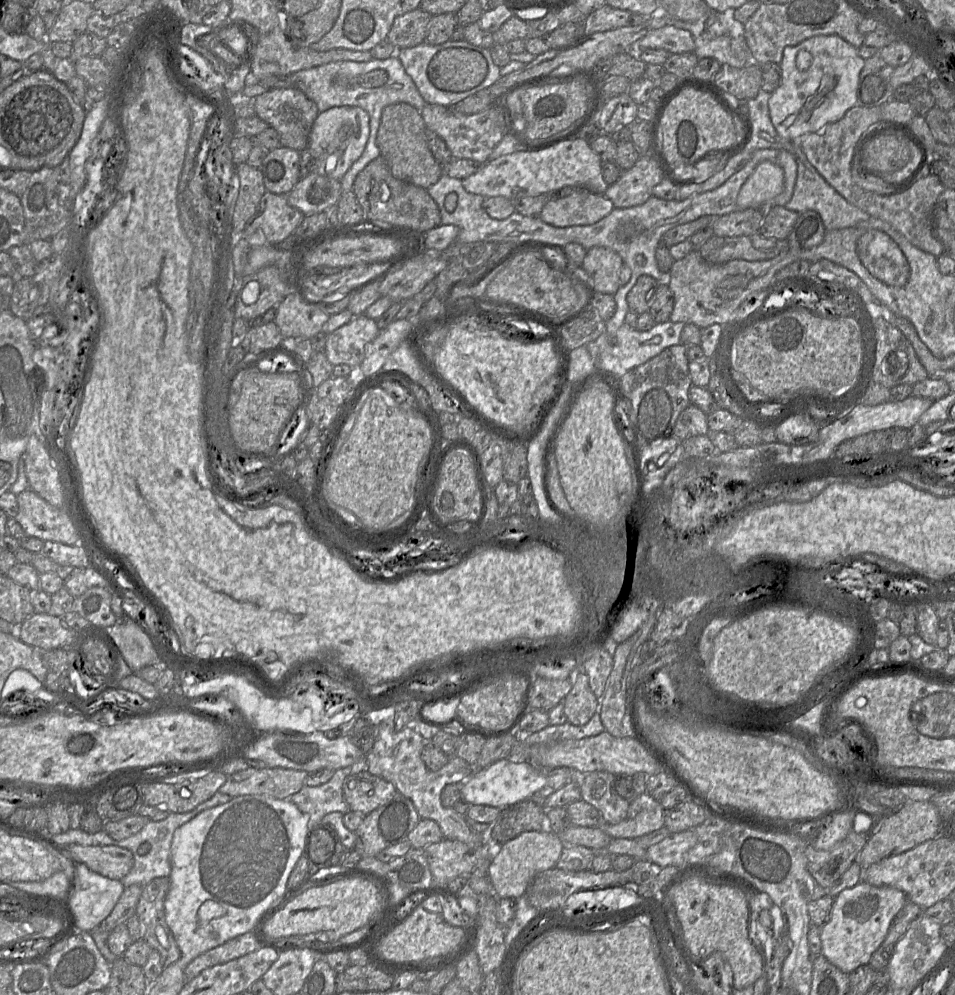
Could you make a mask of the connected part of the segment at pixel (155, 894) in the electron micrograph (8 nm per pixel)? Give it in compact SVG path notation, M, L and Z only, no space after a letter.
M156 878L143 886L136 914L144 926L144 940L160 953L164 968L181 957L181 951L165 920L164 901L170 878Z

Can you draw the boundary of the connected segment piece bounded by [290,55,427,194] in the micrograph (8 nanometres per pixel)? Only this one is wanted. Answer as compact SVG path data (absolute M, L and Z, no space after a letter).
M396 55L386 59L372 58L368 62L329 62L299 70L290 76L295 88L301 90L312 99L320 113L333 107L357 106L363 108L369 114L370 135L368 142L363 154L354 162L341 180L342 194L343 192L352 191L354 181L359 172L370 162L381 156L381 151L376 143L376 137L383 109L390 104L407 103L421 111L427 104Z

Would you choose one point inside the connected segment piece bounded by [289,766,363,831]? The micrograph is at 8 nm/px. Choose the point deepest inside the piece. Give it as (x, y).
(316, 801)

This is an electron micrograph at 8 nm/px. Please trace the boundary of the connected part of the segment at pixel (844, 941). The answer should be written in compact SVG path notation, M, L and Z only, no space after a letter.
M861 881L841 891L835 898L831 914L821 926L822 955L846 974L870 962L872 954L883 943L890 925L905 906L906 894L893 887L876 887Z

